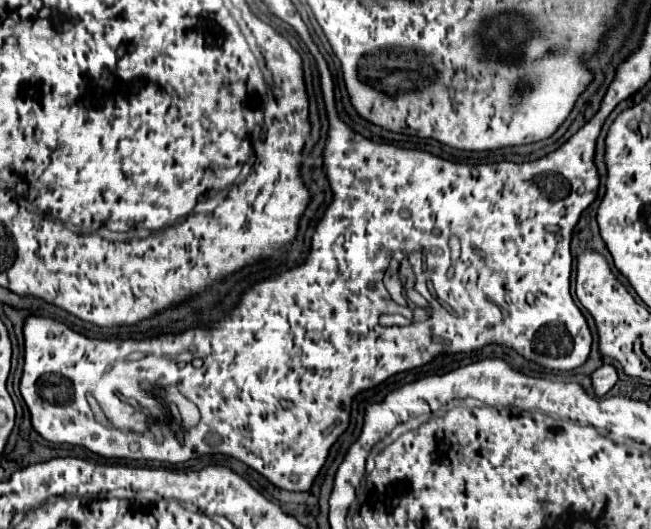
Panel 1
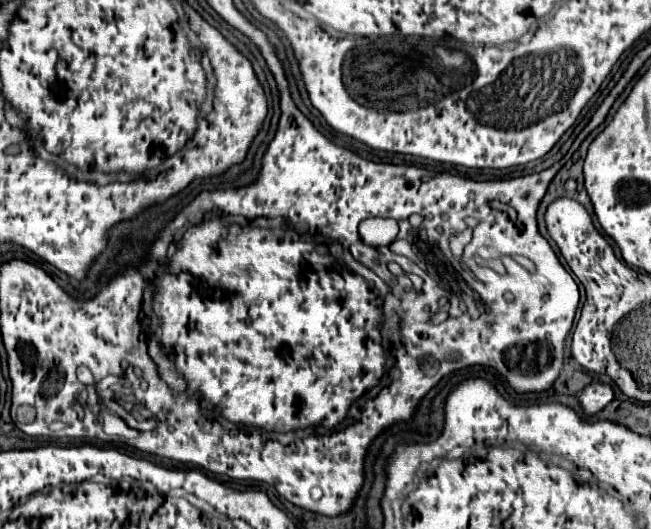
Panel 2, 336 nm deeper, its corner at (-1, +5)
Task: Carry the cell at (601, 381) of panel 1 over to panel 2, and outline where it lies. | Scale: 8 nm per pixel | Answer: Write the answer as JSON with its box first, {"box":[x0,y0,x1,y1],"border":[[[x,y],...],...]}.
{"box":[578,383,614,415],"border":[[[590,383],[578,397],[580,407],[584,409],[586,415],[600,413],[612,399],[614,399],[612,387],[604,385],[604,383]]]}

